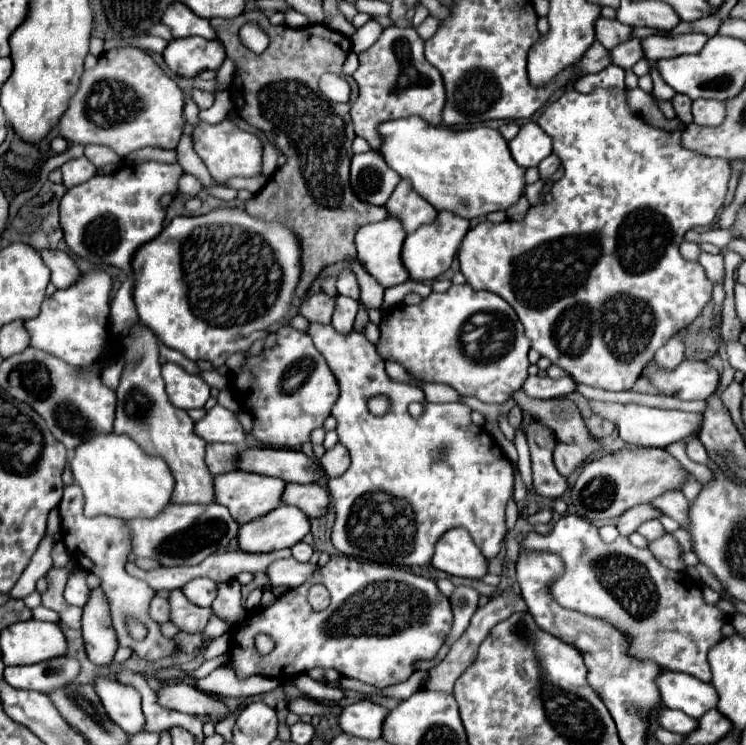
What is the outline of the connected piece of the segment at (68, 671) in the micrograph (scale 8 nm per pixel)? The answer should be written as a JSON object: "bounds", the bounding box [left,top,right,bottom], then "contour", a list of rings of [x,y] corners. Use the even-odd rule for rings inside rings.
{"bounds":[5,657,79,693],"contour":[[[57,657],[37,665],[5,667],[5,681],[15,689],[33,689],[49,693],[53,687],[65,687],[77,679],[79,663],[73,657]]]}

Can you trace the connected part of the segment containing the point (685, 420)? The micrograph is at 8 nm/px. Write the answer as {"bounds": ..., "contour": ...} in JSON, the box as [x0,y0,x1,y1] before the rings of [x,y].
{"bounds":[587,399,701,449],"contour":[[[587,399],[587,401],[589,401],[589,407],[595,415],[615,423],[619,437],[629,445],[665,449],[673,441],[695,435],[699,431],[699,423],[701,423],[699,413],[659,409],[659,407],[649,407],[649,405],[639,405],[639,403],[613,403],[613,401],[597,401],[597,399]]]}

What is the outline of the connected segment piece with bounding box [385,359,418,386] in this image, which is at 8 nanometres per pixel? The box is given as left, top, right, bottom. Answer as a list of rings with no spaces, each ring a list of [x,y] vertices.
[[[389,359],[389,361],[385,362],[385,369],[392,380],[418,386],[418,382],[412,379],[407,374],[406,370],[401,365],[399,365],[399,363],[391,361],[391,359]]]

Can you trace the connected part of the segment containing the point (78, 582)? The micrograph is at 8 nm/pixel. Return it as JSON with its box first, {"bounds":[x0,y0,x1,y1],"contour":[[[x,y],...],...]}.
{"bounds":[65,567,89,607],"contour":[[[77,567],[77,571],[69,577],[67,587],[65,587],[65,601],[67,601],[67,605],[83,607],[87,603],[87,595],[89,595],[89,587],[85,583],[87,575],[89,575],[87,569]]]}

